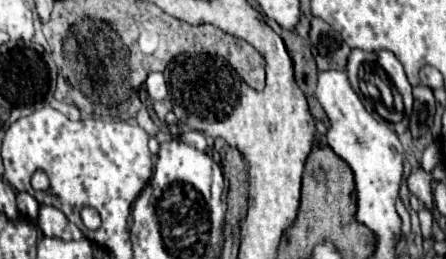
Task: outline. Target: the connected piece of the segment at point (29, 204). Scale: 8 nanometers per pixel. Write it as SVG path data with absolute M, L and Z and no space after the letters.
M18 193L18 209L20 209L20 215L22 215L26 221L36 223L36 213L38 213L40 205L38 205L38 201L36 201L32 195L28 195L28 193Z

